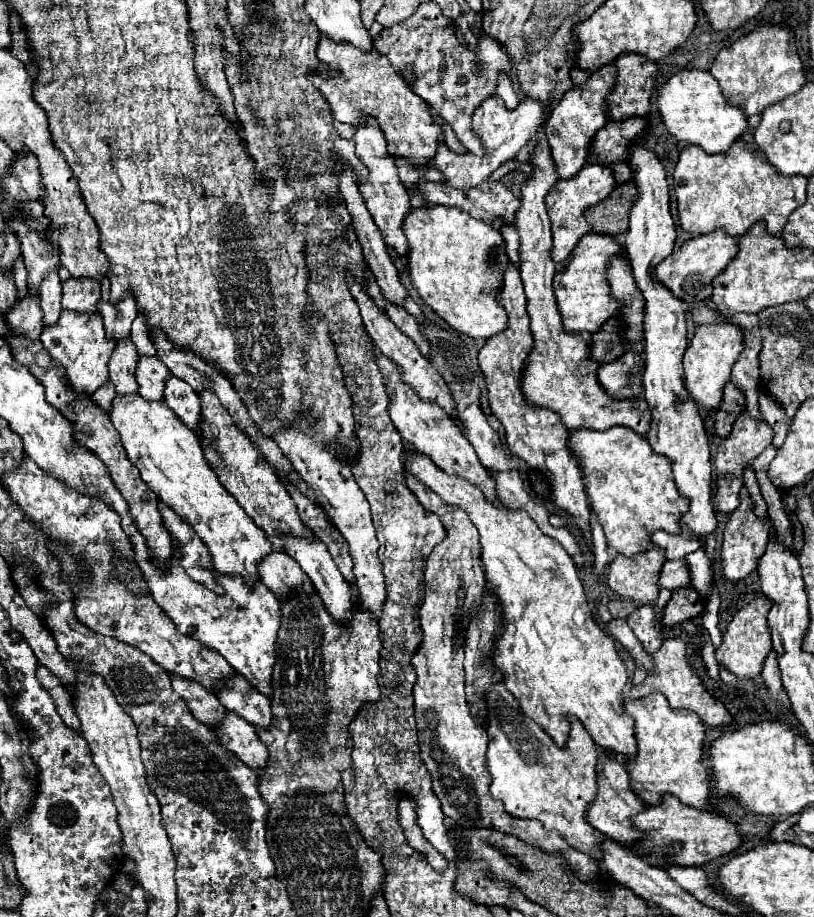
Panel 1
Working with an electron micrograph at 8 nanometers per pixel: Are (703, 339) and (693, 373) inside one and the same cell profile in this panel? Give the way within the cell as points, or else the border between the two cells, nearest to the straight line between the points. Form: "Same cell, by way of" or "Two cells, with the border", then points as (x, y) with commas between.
Same cell, by way of (716, 349), (693, 372)

